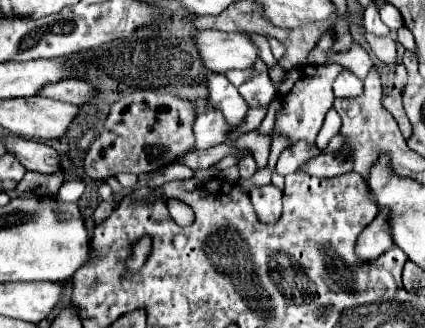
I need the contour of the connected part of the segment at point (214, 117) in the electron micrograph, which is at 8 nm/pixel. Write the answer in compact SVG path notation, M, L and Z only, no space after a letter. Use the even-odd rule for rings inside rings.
M209 109L207 113L201 113L197 117L193 131L195 131L195 149L209 149L229 141L231 125L225 121L221 111Z

